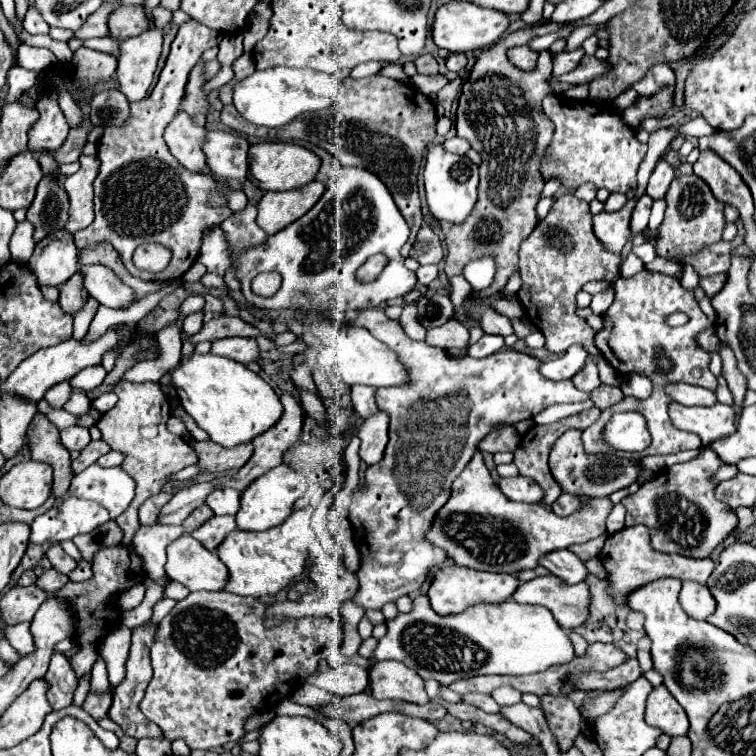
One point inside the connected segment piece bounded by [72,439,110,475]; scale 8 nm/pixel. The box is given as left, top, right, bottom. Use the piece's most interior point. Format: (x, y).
(96, 449)

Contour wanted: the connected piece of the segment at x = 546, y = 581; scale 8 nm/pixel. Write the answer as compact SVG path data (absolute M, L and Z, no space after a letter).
M544 575L522 583L512 599L550 609L558 625L566 631L580 627L588 619L588 585L566 585L564 581L556 579L556 575Z

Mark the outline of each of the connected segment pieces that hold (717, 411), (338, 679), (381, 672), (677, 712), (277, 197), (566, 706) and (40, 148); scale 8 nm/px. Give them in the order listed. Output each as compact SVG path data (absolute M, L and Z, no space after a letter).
M680 403L670 405L670 419L676 429L696 433L704 445L728 437L736 431L736 411L728 405L714 407L686 407Z
M344 663L342 667L328 667L326 671L312 677L312 683L332 695L346 697L360 693L368 687L368 671L360 665Z
M378 661L370 669L370 685L376 699L396 699L416 705L426 705L430 701L420 675L400 661Z
M664 685L654 687L652 693L646 699L646 713L644 721L648 725L654 725L662 729L670 737L686 735L688 731L688 717L680 705L676 705L676 699L668 693Z
M312 181L294 191L282 191L282 193L268 191L258 203L256 223L268 235L274 235L284 227L288 227L290 223L298 221L302 215L306 215L322 197L322 193L324 183L320 181Z
M545 695L540 698L549 729L561 750L567 751L581 733L578 707L568 697Z
M48 91L46 99L40 99L36 109L40 113L40 119L32 125L32 129L28 129L28 149L34 155L56 153L56 149L62 147L70 125L64 119L52 91Z

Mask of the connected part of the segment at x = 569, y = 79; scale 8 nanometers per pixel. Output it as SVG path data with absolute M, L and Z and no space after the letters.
M584 55L578 63L578 67L570 73L564 73L560 77L548 77L548 81L560 81L560 83L570 83L570 85L580 85L580 83L590 83L596 75L606 71L606 63L598 61L594 55Z

